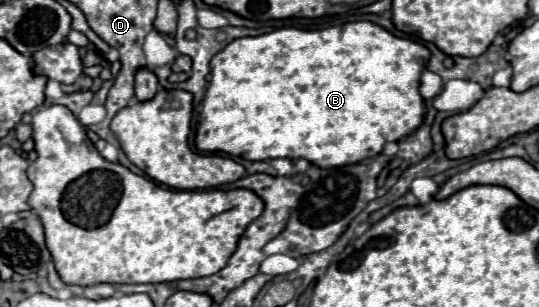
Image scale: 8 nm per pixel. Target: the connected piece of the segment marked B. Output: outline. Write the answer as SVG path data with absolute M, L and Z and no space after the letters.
M359 20L359 22L347 22L339 26L329 26L323 30L299 30L299 28L281 28L277 32L261 34L261 36L245 36L229 42L219 54L211 60L211 80L209 88L203 100L201 110L201 122L197 128L195 144L203 152L223 152L229 156L241 156L245 160L271 160L271 158L305 158L311 164L319 168L339 168L347 164L355 164L367 158L373 158L383 152L383 146L387 142L397 142L403 136L409 136L413 130L417 130L423 122L423 98L419 94L419 78L427 64L429 50L413 42L409 38L397 38L385 28Z

